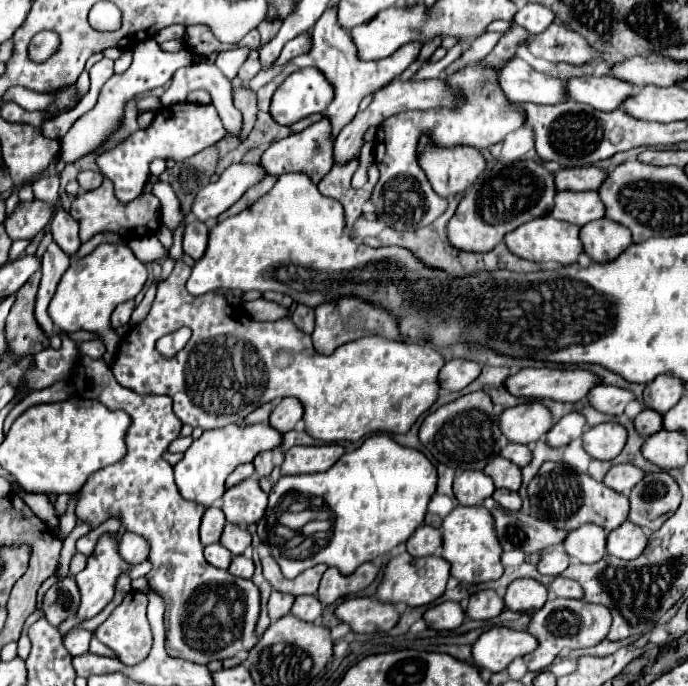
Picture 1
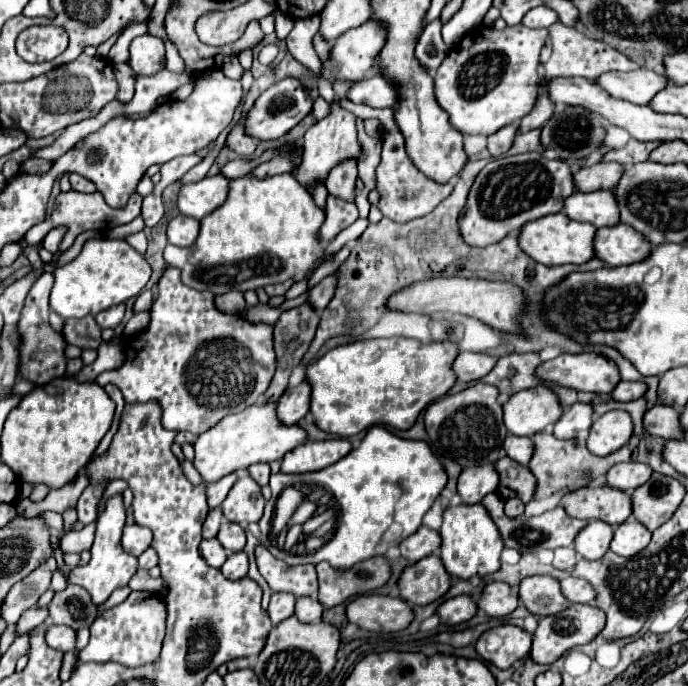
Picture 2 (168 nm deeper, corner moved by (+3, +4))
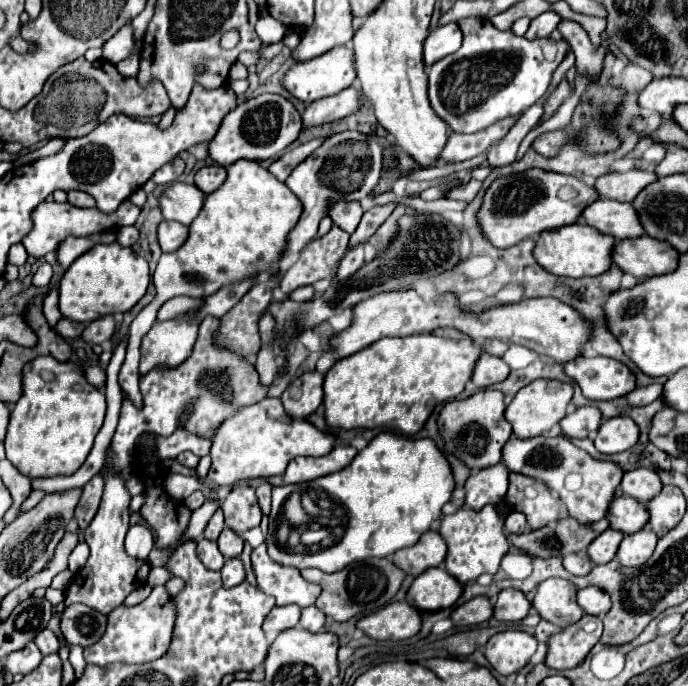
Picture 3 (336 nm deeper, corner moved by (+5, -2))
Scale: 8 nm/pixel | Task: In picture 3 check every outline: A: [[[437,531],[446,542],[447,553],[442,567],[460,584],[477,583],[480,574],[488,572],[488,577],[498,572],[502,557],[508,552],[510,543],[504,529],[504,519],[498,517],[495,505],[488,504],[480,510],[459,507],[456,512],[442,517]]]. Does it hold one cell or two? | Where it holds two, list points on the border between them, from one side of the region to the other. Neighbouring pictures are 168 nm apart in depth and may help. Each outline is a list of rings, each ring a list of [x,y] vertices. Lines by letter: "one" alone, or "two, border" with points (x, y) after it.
A: one

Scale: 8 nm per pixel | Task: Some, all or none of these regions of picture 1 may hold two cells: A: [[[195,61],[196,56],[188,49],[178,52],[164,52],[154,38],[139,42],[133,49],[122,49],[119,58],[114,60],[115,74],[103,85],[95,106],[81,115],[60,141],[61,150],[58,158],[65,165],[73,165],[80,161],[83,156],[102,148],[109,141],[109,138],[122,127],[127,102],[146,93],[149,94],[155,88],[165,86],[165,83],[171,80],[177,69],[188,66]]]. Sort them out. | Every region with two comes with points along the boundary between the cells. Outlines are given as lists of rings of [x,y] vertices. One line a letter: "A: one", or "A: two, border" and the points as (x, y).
A: two, border (132, 49), (131, 63), (121, 73), (115, 73)

